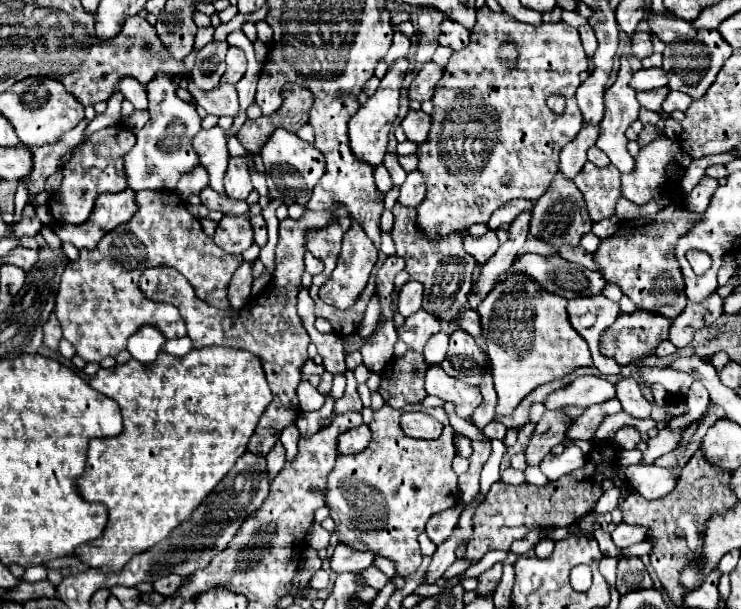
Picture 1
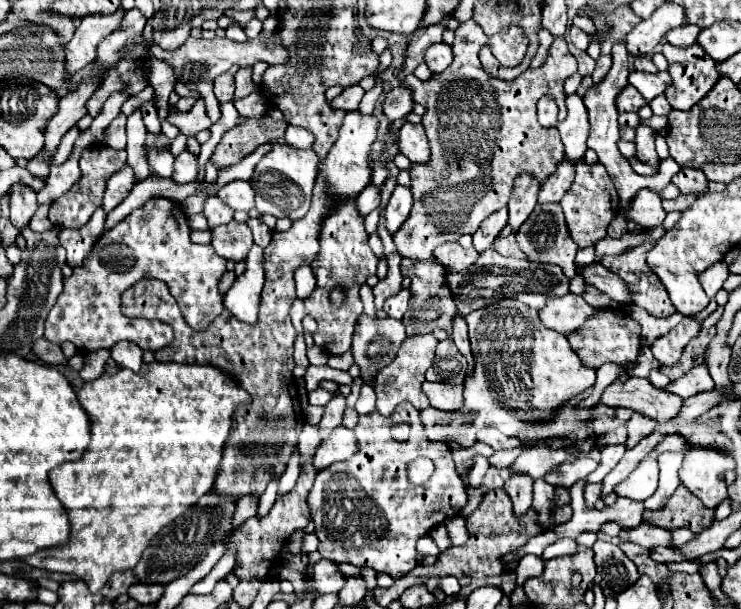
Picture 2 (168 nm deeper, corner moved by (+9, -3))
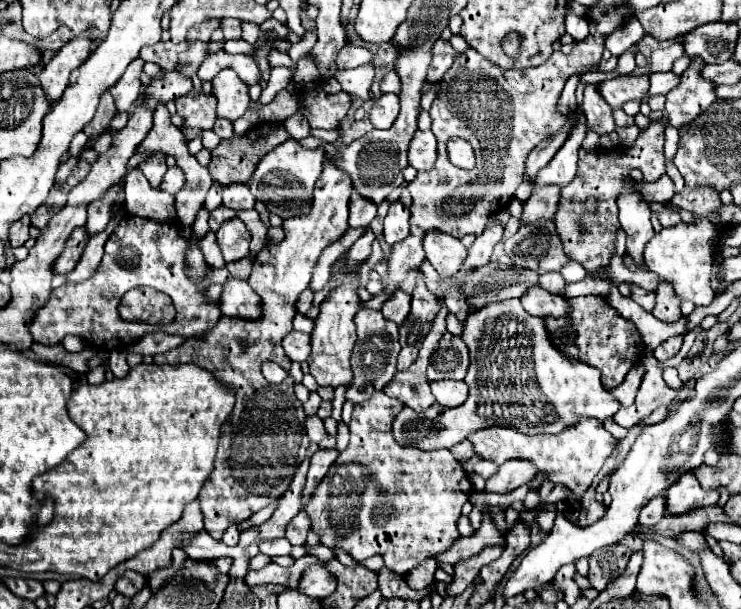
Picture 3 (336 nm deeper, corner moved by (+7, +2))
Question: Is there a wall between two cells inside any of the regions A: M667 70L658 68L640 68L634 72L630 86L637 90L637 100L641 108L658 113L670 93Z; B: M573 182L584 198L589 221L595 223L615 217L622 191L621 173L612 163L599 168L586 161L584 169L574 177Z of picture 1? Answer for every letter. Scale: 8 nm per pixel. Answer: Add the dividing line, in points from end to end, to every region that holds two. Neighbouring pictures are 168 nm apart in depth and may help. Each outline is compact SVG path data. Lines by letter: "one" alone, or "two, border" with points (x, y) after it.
A: two, border (667, 87), (663, 86), (637, 91)
B: one

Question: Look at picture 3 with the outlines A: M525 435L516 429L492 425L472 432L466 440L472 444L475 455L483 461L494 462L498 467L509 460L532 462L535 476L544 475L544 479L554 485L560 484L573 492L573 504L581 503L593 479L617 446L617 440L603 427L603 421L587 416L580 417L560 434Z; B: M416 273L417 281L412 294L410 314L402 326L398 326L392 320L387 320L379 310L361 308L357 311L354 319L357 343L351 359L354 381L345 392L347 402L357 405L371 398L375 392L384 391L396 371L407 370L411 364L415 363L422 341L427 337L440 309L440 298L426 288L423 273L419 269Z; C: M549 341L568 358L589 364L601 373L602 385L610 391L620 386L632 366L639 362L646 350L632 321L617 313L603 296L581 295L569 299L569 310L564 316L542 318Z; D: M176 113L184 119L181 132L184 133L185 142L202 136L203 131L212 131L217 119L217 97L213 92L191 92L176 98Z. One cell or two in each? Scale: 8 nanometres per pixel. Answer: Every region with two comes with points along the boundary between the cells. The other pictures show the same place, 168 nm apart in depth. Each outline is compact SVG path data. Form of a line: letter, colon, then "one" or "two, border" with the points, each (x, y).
A: one
B: two, border (398, 326), (398, 342), (400, 347), (396, 359), (396, 370)
C: one
D: one

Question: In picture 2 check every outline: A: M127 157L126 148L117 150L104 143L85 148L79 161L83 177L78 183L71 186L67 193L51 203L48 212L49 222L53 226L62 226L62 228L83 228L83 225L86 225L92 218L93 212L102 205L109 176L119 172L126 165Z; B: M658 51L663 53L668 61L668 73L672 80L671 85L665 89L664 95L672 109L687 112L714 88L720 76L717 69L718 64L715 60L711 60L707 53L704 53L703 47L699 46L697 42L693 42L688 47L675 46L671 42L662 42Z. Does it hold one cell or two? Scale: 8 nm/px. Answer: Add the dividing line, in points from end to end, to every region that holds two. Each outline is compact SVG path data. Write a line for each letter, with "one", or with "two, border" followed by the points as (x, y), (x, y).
A: one
B: one

